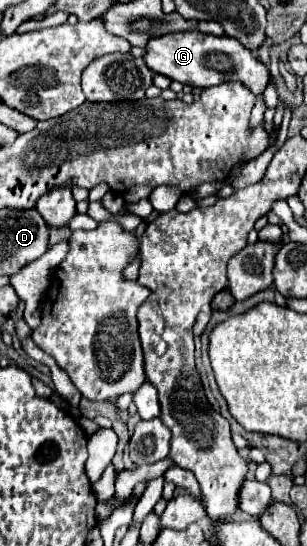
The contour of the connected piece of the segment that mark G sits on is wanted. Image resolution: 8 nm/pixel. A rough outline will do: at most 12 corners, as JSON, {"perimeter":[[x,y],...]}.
{"perimeter":[[228,35],[154,37],[144,61],[192,87],[270,83],[258,55]]}

